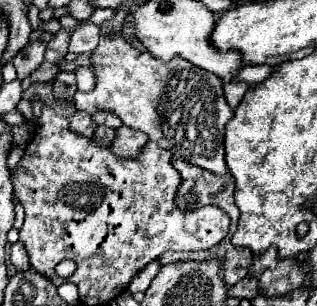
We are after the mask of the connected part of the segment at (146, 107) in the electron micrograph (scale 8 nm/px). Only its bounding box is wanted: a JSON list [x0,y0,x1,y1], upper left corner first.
[74,35,234,175]

